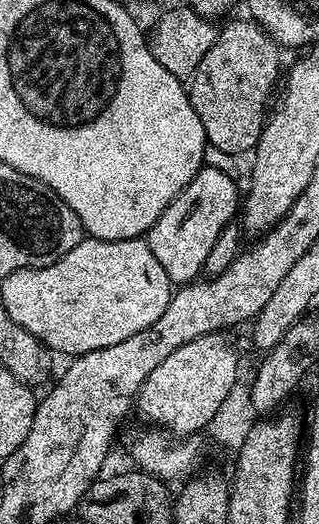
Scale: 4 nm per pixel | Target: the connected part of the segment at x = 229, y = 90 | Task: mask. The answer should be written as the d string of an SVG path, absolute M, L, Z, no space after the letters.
M230 20L230 25L218 32L211 51L203 55L203 63L187 81L189 102L203 123L206 142L221 153L248 154L256 149L271 105L269 96L276 85L278 88L283 73L277 42L256 21L244 20Z

